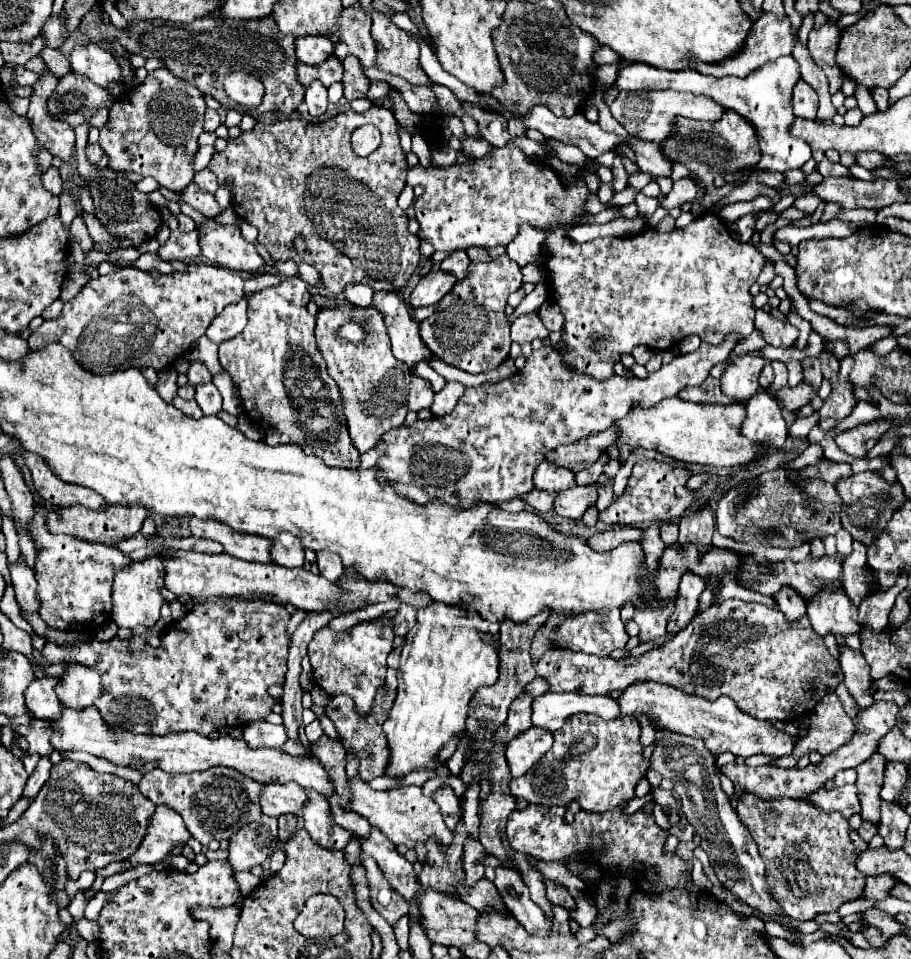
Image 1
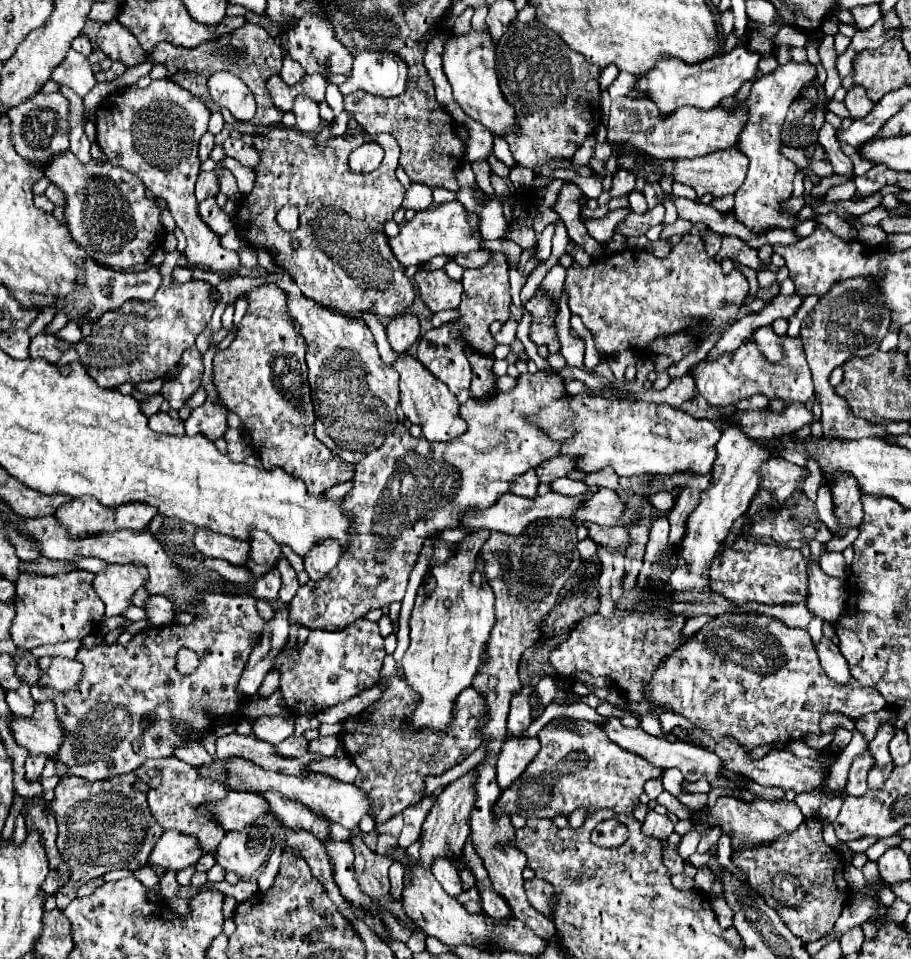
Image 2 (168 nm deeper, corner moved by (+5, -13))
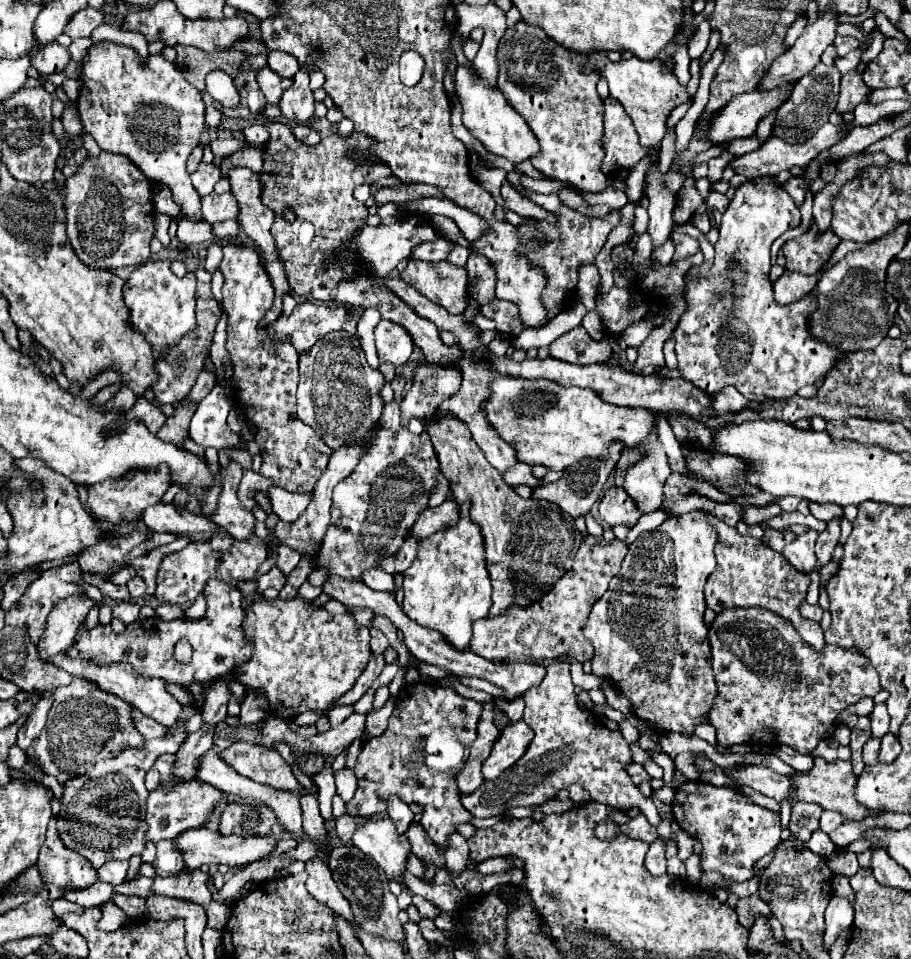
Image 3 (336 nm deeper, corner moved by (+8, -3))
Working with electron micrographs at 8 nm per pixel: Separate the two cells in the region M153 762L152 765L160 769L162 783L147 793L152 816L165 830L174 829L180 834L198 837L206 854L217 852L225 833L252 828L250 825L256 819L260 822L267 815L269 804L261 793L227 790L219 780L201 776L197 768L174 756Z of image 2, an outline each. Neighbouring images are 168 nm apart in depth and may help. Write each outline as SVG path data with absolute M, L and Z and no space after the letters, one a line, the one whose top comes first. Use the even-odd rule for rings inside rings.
M174 756L153 760L153 762L152 765L156 769L160 769L162 783L155 789L150 789L147 793L147 801L152 816L156 818L158 824L165 830L174 829L180 831L180 834L198 837L206 854L217 852L225 832L213 822L213 819L198 817L196 815L196 807L209 802L209 800L224 799L229 793L227 787L224 787L223 784L219 783L219 780L212 779L210 776L201 776L197 768L188 765L185 761L179 761Z
M229 790L224 799L209 800L196 807L196 815L213 819L221 830L229 833L252 828L250 825L256 819L260 822L267 815L267 808L269 804L261 793Z

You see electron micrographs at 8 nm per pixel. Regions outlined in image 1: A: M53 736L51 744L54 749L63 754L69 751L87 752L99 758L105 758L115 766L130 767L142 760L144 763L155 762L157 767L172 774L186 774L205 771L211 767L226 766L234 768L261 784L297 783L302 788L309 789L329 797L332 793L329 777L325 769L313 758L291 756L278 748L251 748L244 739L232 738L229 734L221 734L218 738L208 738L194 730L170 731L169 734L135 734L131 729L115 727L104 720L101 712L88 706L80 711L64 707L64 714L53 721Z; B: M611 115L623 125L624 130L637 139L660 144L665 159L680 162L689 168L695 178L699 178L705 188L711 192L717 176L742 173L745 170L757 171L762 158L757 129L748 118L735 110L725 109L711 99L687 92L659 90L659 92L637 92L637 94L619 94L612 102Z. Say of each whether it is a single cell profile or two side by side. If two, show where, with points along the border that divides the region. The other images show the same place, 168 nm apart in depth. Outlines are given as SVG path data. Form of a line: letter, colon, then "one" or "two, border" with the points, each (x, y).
A: one
B: two, border (726, 109), (719, 117), (710, 121), (680, 115), (660, 144)

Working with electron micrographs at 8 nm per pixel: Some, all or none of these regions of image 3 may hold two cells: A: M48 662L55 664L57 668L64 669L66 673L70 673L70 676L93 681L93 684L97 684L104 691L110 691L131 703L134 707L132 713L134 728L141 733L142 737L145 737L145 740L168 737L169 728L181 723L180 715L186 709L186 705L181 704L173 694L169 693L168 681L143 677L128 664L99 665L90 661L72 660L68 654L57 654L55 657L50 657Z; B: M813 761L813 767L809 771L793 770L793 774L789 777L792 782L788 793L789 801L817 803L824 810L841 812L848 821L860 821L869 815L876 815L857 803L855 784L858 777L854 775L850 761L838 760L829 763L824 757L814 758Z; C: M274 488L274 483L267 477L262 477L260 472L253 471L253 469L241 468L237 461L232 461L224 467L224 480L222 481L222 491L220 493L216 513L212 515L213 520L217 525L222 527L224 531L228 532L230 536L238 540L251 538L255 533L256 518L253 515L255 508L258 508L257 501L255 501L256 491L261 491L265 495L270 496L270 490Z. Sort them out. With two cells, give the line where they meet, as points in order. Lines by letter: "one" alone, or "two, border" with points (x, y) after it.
A: two, border (134, 709), (136, 708), (147, 716), (151, 716), (168, 728)
B: one
C: two, border (243, 470), (238, 482), (236, 496), (244, 508), (252, 511)

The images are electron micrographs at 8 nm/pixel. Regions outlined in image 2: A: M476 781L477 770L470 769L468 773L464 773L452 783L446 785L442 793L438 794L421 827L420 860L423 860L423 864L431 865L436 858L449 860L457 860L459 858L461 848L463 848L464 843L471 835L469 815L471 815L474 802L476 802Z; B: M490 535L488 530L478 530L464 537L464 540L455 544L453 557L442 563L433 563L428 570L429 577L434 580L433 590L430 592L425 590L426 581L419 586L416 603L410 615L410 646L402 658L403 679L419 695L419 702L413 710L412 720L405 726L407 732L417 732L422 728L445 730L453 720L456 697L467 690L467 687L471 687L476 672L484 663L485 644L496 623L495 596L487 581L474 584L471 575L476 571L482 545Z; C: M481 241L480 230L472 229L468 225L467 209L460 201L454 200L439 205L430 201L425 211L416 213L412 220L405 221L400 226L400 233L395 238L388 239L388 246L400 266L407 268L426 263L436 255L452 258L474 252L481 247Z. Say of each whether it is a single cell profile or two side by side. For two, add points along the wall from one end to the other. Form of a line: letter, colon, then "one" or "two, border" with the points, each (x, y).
A: one
B: one
C: one

